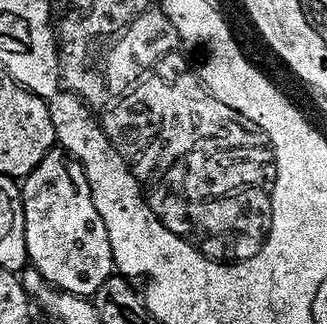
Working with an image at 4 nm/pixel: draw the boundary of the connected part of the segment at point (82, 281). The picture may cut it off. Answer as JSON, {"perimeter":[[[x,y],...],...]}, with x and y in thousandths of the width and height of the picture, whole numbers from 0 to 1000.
{"perimeter":[[[162,451],[92,525],[86,543],[70,546],[61,583],[61,620],[73,651],[73,731],[86,775],[86,815],[141,858],[168,889],[211,901],[229,914],[291,917],[300,883],[324,870],[324,858],[346,849],[343,775],[336,735],[324,722],[324,685],[312,685],[312,660],[300,660],[300,636],[287,636],[287,611],[275,599],[269,552],[257,515],[214,469],[180,451]]]}

